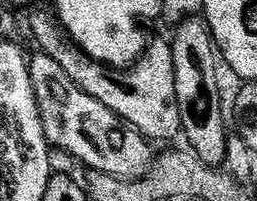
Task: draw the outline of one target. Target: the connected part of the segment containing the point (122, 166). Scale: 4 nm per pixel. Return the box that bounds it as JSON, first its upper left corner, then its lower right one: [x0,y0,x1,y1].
[28,52,150,176]

